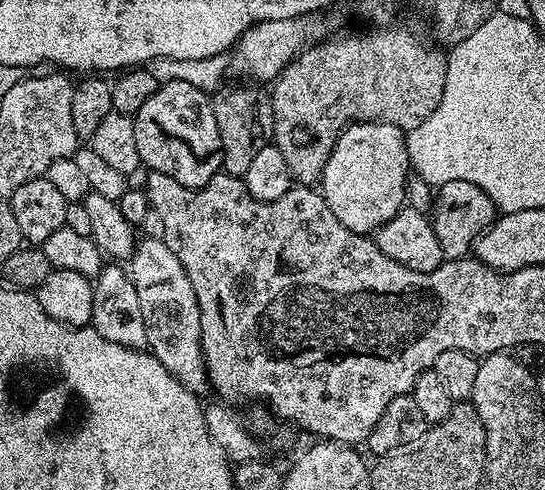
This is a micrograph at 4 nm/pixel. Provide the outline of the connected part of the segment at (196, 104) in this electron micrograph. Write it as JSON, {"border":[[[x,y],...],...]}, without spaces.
{"border":[[[181,80],[161,84],[155,94],[136,114],[132,115],[135,124],[135,148],[139,148],[142,163],[149,170],[163,172],[163,176],[171,176],[171,180],[179,180],[192,190],[205,186],[222,169],[221,141],[219,140],[219,124],[215,124],[215,112],[210,95],[206,91],[195,88]]]}

